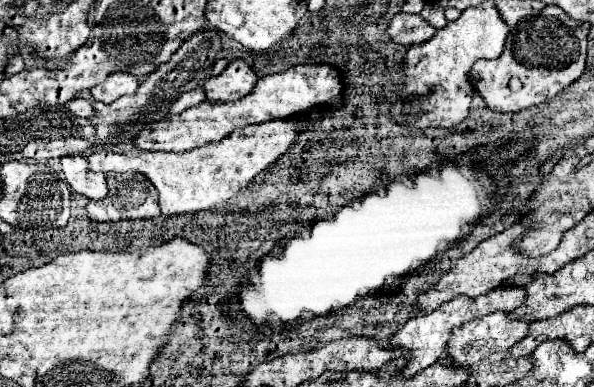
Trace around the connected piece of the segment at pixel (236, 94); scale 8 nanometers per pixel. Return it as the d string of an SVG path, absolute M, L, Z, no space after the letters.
M232 60L220 76L204 82L206 98L212 102L240 100L252 92L258 82L258 74L244 60Z

